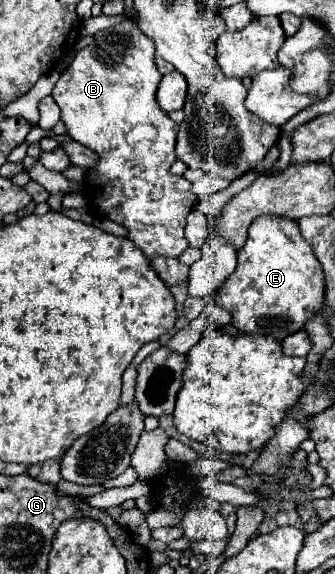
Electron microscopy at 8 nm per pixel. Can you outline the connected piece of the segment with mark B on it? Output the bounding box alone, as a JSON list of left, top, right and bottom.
[50,20,196,260]

